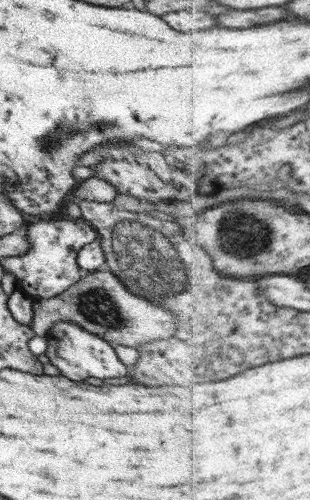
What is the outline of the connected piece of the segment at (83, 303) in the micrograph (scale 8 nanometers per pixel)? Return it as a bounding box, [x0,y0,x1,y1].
[30,268,178,348]

